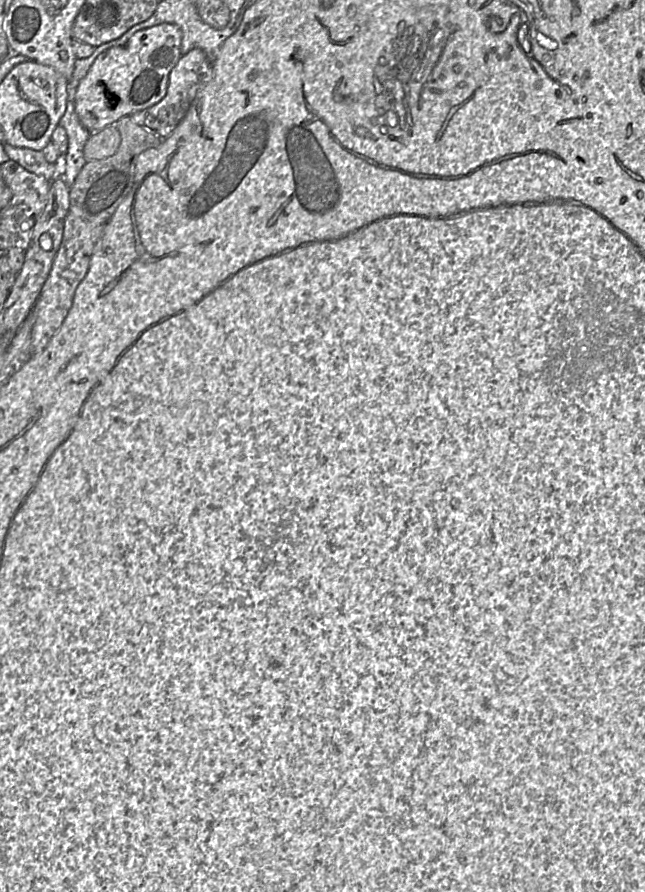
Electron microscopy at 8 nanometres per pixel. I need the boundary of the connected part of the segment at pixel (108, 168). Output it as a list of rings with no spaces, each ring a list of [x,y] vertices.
[[[130,116],[119,119],[113,125],[121,136],[121,142],[115,154],[101,160],[86,162],[69,190],[69,212],[82,219],[102,224],[109,221],[130,192],[138,155],[158,146],[162,141],[158,135],[134,123]]]

